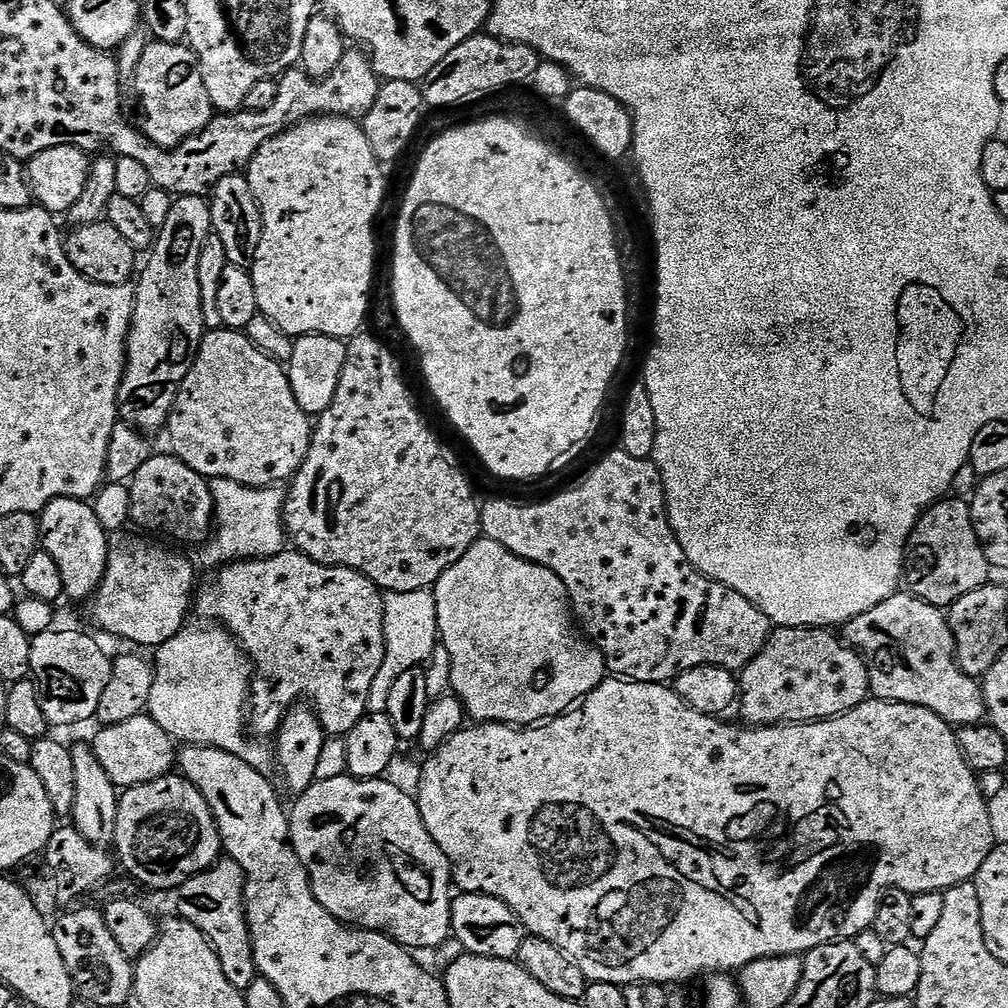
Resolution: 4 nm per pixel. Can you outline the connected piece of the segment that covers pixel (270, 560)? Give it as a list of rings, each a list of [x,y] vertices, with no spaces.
[[[285,550],[277,556],[265,556],[255,560],[238,560],[221,567],[217,572],[220,573],[204,589],[202,589],[203,587],[199,589],[194,608],[195,611],[197,608],[202,615],[209,616],[212,619],[209,621],[219,622],[227,628],[239,640],[240,647],[248,653],[248,658],[254,665],[254,679],[250,689],[251,731],[260,738],[275,737],[276,733],[280,731],[282,718],[289,708],[304,701],[314,709],[316,717],[322,722],[324,731],[329,737],[347,737],[348,732],[354,730],[354,726],[358,726],[358,722],[368,712],[370,690],[374,686],[374,678],[378,678],[378,670],[382,670],[384,661],[384,598],[381,589],[377,588],[374,581],[366,578],[361,572],[354,571],[353,568],[332,568],[329,564],[319,564],[299,550]]]

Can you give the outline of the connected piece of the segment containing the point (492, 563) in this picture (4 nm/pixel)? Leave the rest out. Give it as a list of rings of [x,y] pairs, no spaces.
[[[481,538],[438,578],[434,591],[439,643],[452,659],[451,691],[464,703],[464,711],[473,721],[535,726],[577,707],[605,680],[604,655],[582,631],[566,586],[554,570],[530,562],[498,542]]]

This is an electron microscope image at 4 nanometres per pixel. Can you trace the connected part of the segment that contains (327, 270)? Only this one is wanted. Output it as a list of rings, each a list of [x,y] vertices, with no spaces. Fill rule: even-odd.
[[[314,116],[310,120],[295,124],[293,128],[287,128],[282,134],[270,138],[270,142],[263,144],[248,164],[246,175],[250,190],[254,190],[254,198],[262,214],[262,242],[258,242],[258,254],[250,269],[254,278],[254,290],[258,293],[260,315],[273,320],[288,336],[351,338],[365,327],[368,295],[372,292],[372,271],[376,268],[376,236],[372,233],[372,227],[375,226],[376,215],[384,204],[384,172],[380,168],[383,168],[382,161],[374,154],[363,127],[357,121],[347,120],[344,116]]]

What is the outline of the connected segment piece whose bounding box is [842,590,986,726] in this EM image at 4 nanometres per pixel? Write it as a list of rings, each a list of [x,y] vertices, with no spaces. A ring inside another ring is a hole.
[[[897,591],[895,596],[878,602],[878,606],[866,610],[866,614],[858,614],[843,625],[842,636],[849,648],[859,652],[868,667],[868,687],[875,699],[928,708],[938,714],[938,718],[953,726],[979,724],[985,719],[984,689],[981,681],[961,672],[959,664],[956,663],[956,643],[947,615],[933,604],[928,604],[907,591]]]

